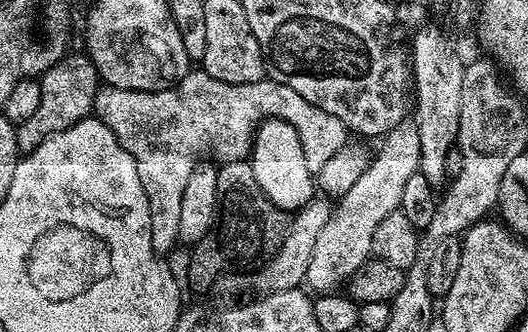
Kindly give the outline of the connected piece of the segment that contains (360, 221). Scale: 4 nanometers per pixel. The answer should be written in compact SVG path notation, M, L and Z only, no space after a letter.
M406 121L395 125L380 140L381 148L372 156L369 168L347 189L347 193L332 210L323 233L315 241L315 253L311 253L311 265L307 265L304 286L313 293L337 293L348 284L349 279L373 254L371 237L375 228L389 216L401 209L403 188L407 180L418 174L421 166L419 133L417 125Z

